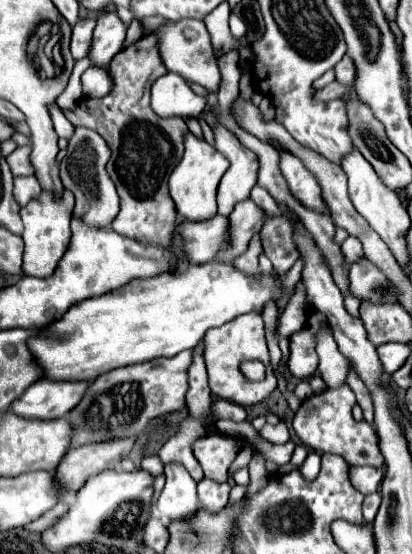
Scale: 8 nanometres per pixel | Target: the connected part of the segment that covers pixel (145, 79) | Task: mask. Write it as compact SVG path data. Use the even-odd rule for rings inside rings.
M142 36L112 60L108 74L114 86L104 98L82 98L76 108L62 110L74 126L96 130L112 150L106 172L120 196L120 212L116 214L116 224L112 222L112 228L128 238L160 246L170 246L170 234L176 224L176 208L168 192L168 176L184 154L186 132L182 118L160 118L148 108L152 80L166 72L168 70L164 70L156 50L156 38Z

